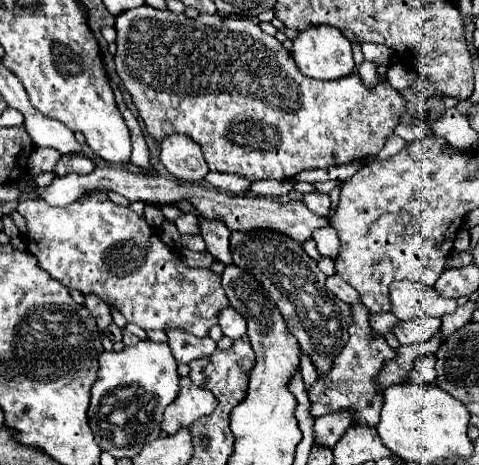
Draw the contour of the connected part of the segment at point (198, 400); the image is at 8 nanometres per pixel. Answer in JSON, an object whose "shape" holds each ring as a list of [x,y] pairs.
{"shape":[[[189,377],[181,379],[181,393],[179,397],[165,409],[165,419],[161,423],[165,433],[175,433],[179,427],[195,423],[203,415],[215,411],[217,399],[211,391],[203,387],[195,387]]]}

